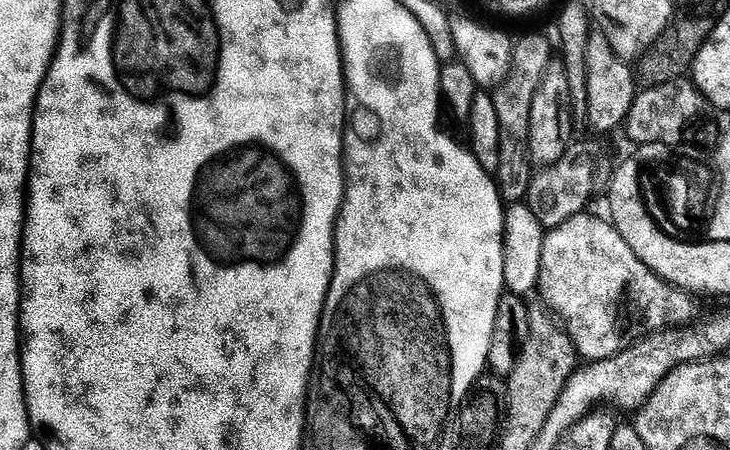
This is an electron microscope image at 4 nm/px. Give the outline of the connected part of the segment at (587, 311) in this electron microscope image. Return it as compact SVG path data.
M588 215L570 218L545 235L539 283L543 299L566 323L577 353L588 362L605 360L655 332L691 325L697 319L695 299L654 274L626 246L615 224Z

